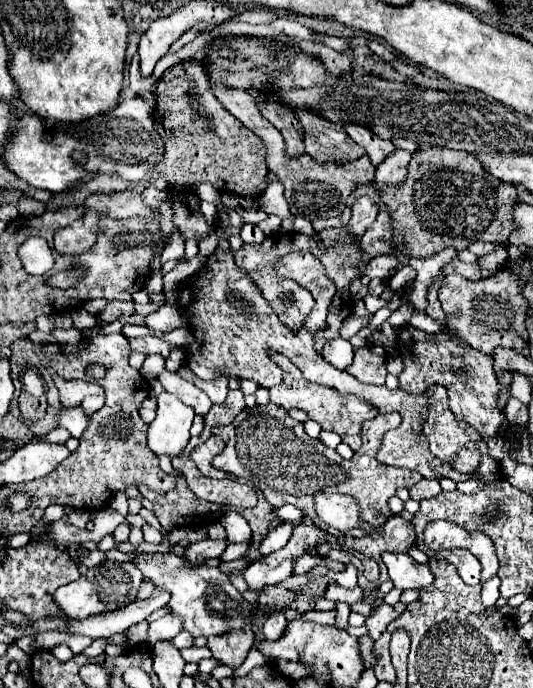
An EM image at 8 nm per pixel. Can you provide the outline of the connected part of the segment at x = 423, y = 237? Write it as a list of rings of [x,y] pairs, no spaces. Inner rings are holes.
[[[419,148],[409,166],[407,166],[407,180],[399,186],[379,186],[379,196],[381,200],[385,202],[387,206],[387,212],[391,216],[391,226],[393,226],[393,244],[397,250],[405,252],[407,256],[413,256],[413,258],[429,258],[445,248],[455,248],[455,250],[465,250],[469,244],[477,242],[477,240],[483,240],[483,242],[499,242],[499,244],[507,244],[507,238],[509,238],[509,232],[515,228],[515,220],[513,220],[513,206],[517,204],[517,188],[511,186],[511,184],[505,184],[497,178],[493,178],[491,174],[487,174],[483,168],[481,168],[481,162],[475,158],[475,154],[467,154],[465,150],[447,150],[447,148]]]

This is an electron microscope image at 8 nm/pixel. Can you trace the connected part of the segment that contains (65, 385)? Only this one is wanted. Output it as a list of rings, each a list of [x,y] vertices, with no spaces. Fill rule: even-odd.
[[[54,374],[52,378],[59,391],[61,404],[65,408],[77,406],[79,402],[83,402],[85,396],[103,394],[103,388],[99,384],[91,384],[91,382],[83,382],[83,380],[63,380],[57,374]]]

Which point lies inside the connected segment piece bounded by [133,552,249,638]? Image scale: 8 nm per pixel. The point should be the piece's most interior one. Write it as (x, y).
(203, 597)

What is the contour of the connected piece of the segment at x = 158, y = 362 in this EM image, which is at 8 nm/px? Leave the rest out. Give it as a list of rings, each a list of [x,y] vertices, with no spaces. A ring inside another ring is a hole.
[[[151,354],[151,356],[145,358],[145,362],[139,368],[139,372],[143,374],[145,380],[153,380],[155,374],[159,374],[163,368],[165,368],[165,360],[161,356],[157,356],[157,354]]]

